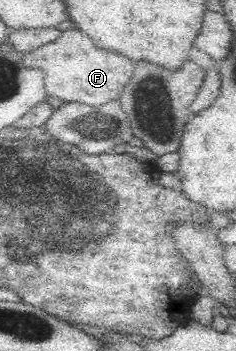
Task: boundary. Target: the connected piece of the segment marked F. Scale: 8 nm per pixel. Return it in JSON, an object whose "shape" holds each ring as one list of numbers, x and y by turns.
{"shape":[[79,28,63,33,55,43,39,47,37,51,24,52,26,63,39,67,44,73,44,85,48,96,64,103,79,103,99,108,107,103,120,100,127,81,133,75,133,61,125,55,97,47]]}

